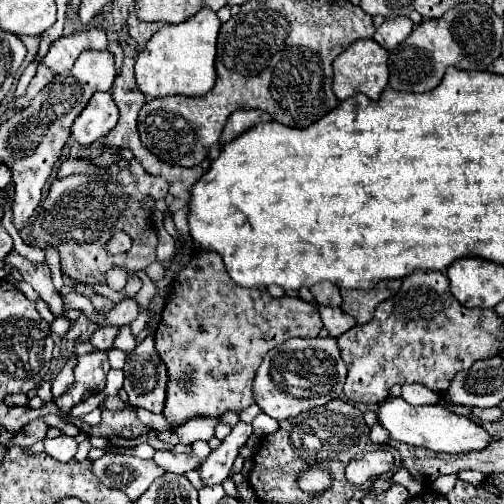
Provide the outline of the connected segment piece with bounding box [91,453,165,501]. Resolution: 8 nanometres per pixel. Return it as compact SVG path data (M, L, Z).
M105 453L93 461L91 471L109 487L121 489L129 499L139 499L151 483L165 473L153 459L137 459L131 455Z

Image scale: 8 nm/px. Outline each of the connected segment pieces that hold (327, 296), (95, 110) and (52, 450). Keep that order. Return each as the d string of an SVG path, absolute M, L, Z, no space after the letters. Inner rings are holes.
M323 281L323 283L317 283L311 287L311 293L315 297L315 301L319 305L331 305L331 307L339 307L341 305L341 293L339 293L339 287L329 283L329 281Z
M95 93L93 101L83 109L83 113L73 123L71 135L79 145L93 145L101 137L105 137L119 119L119 109L111 97L111 93Z
M59 435L55 439L45 439L45 453L51 455L53 459L67 463L73 459L77 451L77 441L69 435Z

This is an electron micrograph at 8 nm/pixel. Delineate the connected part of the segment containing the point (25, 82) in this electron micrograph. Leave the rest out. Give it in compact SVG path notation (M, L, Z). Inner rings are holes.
M35 59L26 67L23 71L20 80L17 83L16 90L15 90L15 97L19 97L23 95L31 81L34 77L38 64L35 62Z

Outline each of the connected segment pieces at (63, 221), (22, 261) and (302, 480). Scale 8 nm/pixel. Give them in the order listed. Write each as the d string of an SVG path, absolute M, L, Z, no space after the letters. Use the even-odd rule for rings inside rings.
M121 159L105 167L105 175L69 175L65 179L55 179L37 209L37 219L29 231L29 247L55 247L61 257L61 269L79 283L105 283L105 273L115 265L121 265L129 275L135 275L135 271L145 269L155 261L157 247L151 215L147 215L143 205L149 197L155 201L165 199L167 191L169 183L163 177L145 173L135 159ZM115 231L125 231L133 239L131 267L125 261L125 255L111 257L105 253L105 243Z
M11 251L9 257L5 257L5 263L15 265L15 269L23 275L23 279L49 305L49 309L55 317L63 317L63 301L61 301L61 295L57 293L57 289L53 287L51 271L47 265L35 265L35 263L27 261L25 257L21 257L17 251Z
M313 467L307 471L301 471L301 475L297 479L299 479L297 485L313 497L319 497L333 483L333 477L327 469L313 469Z

